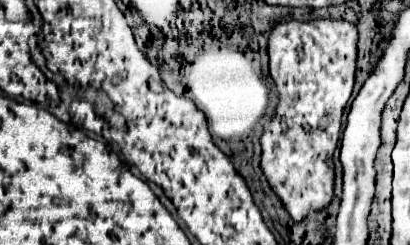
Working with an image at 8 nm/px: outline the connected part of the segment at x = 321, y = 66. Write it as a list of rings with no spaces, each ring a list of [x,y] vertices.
[[[314,19],[314,21],[282,21],[278,25],[272,27],[270,37],[268,37],[268,69],[270,69],[270,77],[276,83],[276,91],[278,91],[278,105],[276,105],[276,113],[274,119],[270,123],[264,125],[264,133],[260,137],[260,145],[262,145],[262,155],[260,155],[260,167],[266,175],[266,181],[270,185],[270,189],[278,195],[278,199],[282,201],[284,209],[288,211],[290,219],[294,223],[302,223],[308,213],[318,213],[318,211],[326,211],[328,205],[334,199],[334,157],[332,153],[338,147],[338,137],[340,137],[340,125],[342,125],[342,111],[352,95],[354,89],[354,79],[356,79],[356,55],[358,55],[358,29],[356,23],[352,21],[344,21],[344,19]]]

